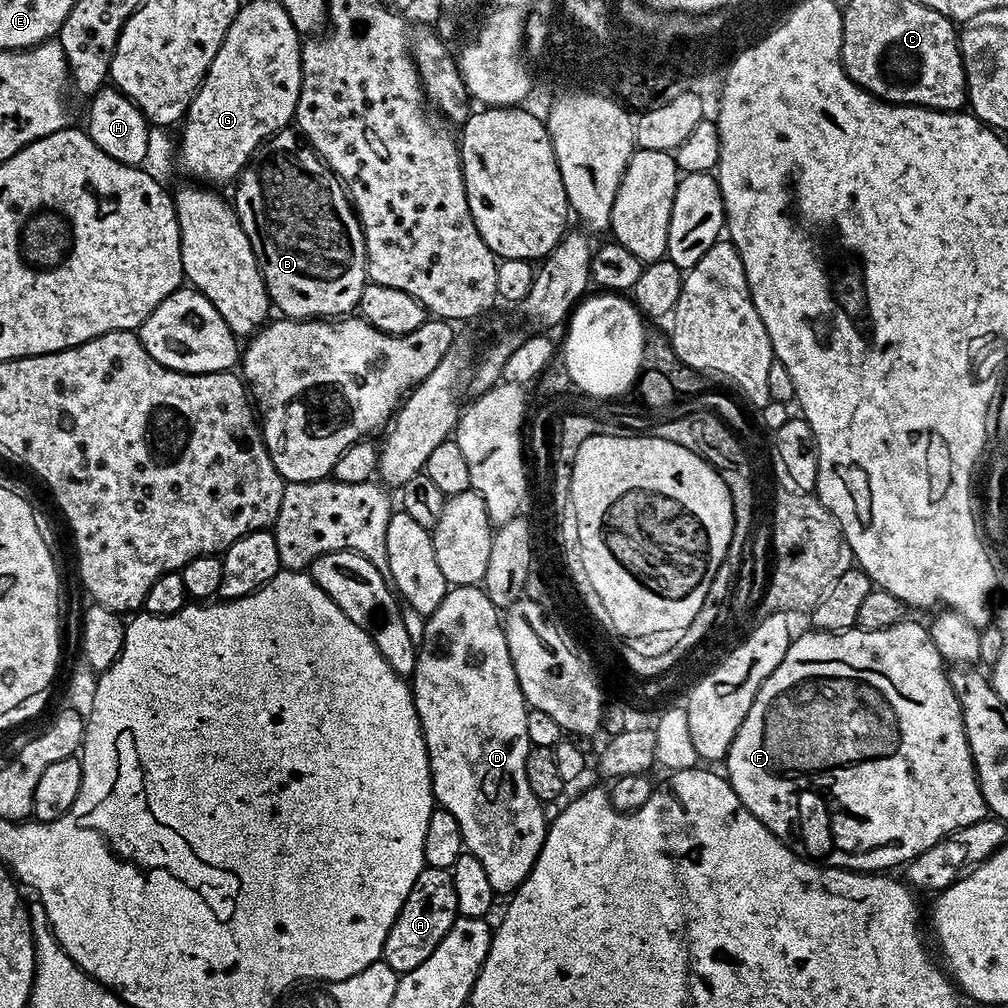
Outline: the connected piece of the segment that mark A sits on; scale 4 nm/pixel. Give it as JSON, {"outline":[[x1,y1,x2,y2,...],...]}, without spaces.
{"outline":[[424,867,418,878,414,878,414,886,410,886,410,894,406,894,406,902,402,902,396,921,386,934,382,959,398,974,414,970,414,966,422,966,422,962,426,962,426,958,434,954,438,942,446,938,457,918,458,894,454,894,451,871,446,868]]}

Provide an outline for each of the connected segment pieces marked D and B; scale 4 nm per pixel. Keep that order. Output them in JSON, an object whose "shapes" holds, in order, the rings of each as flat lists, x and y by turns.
{"shapes":[[[474,584,449,587,438,610,425,619,425,634,416,650,410,687,428,751,435,803,458,818,464,847,482,862,493,893,511,894,530,874,542,850,546,817,544,804,530,790,526,778,526,758,530,751,526,734,529,705,512,665,501,613,483,587]],[[295,131,275,132,256,151,234,181,234,207,246,238,254,250,269,301,277,313,293,320,343,318,359,305,365,284,369,283,366,246,360,220,348,198,348,189,320,155]]]}

